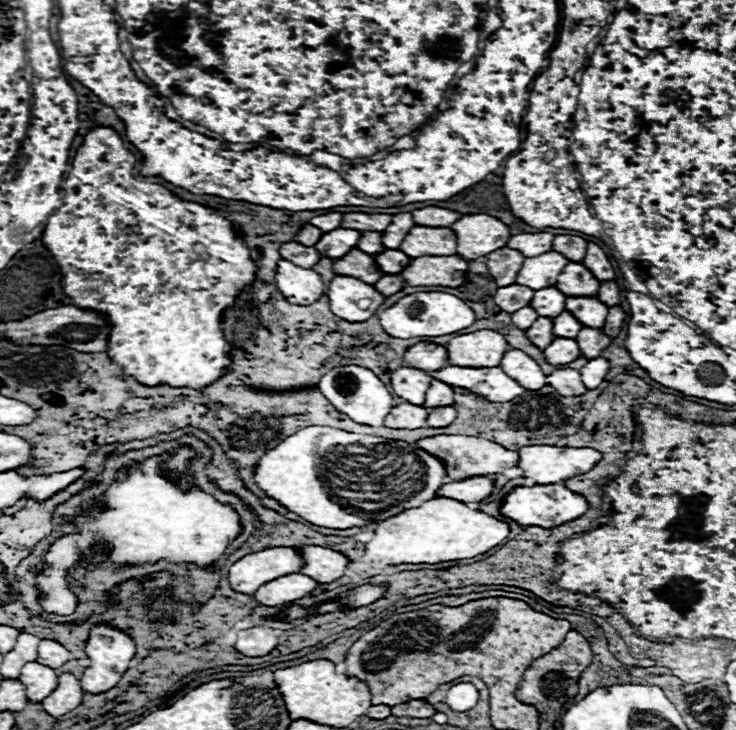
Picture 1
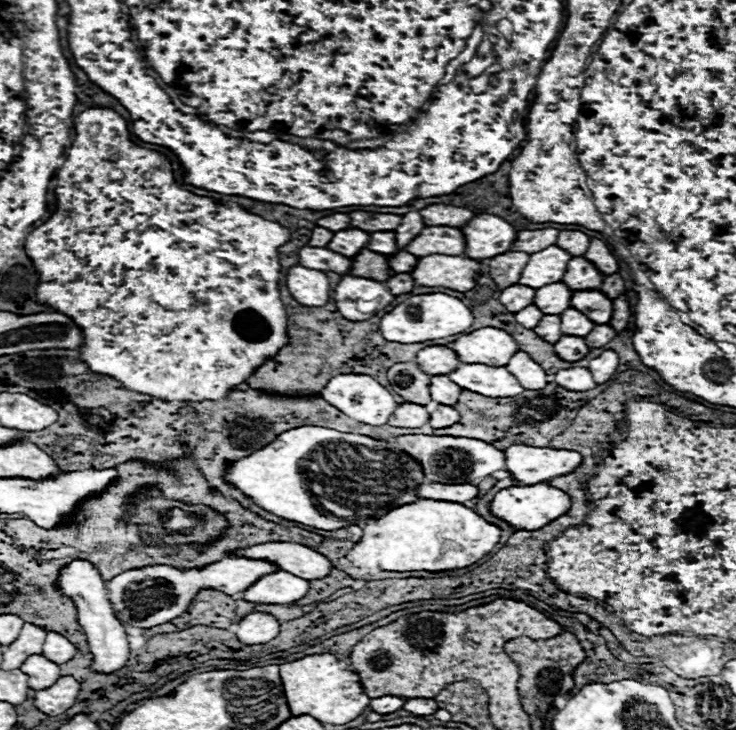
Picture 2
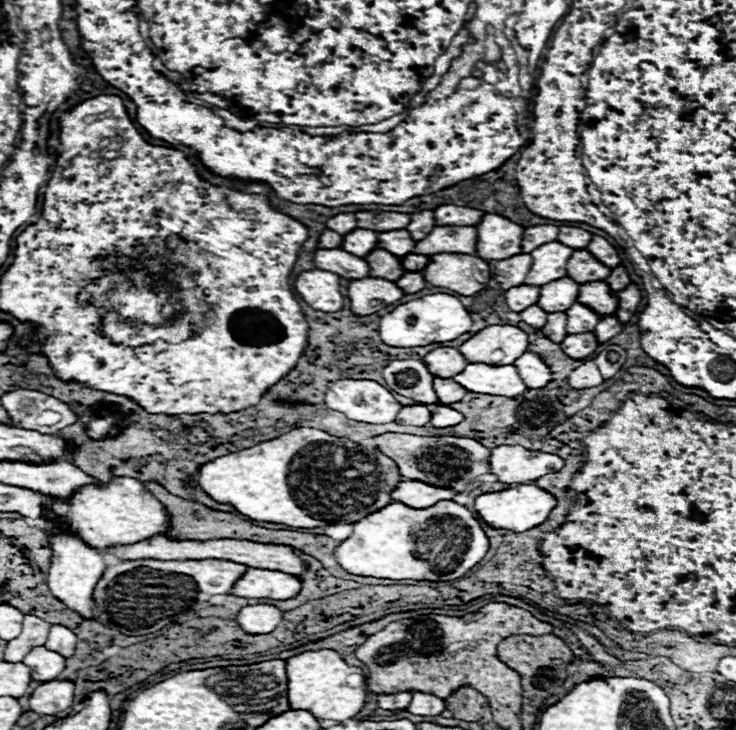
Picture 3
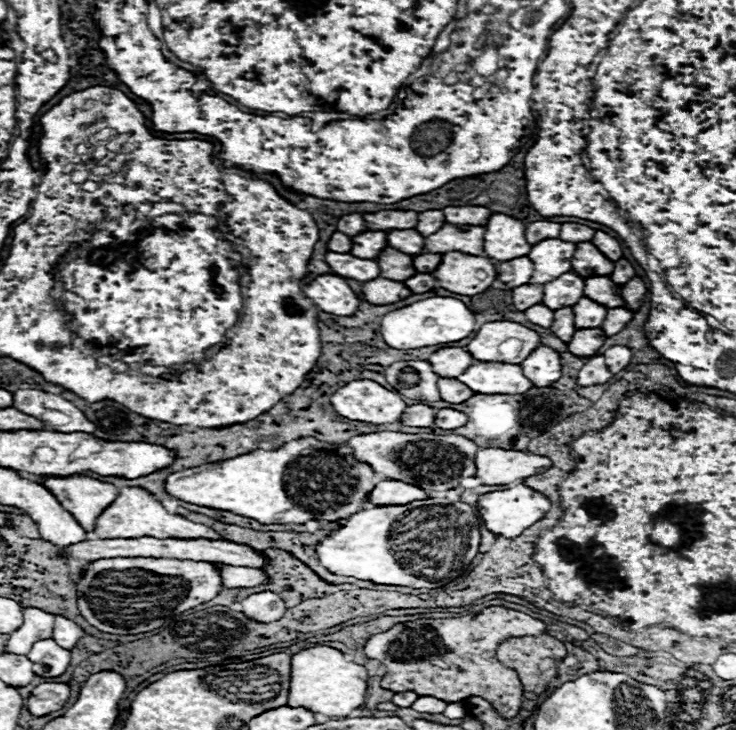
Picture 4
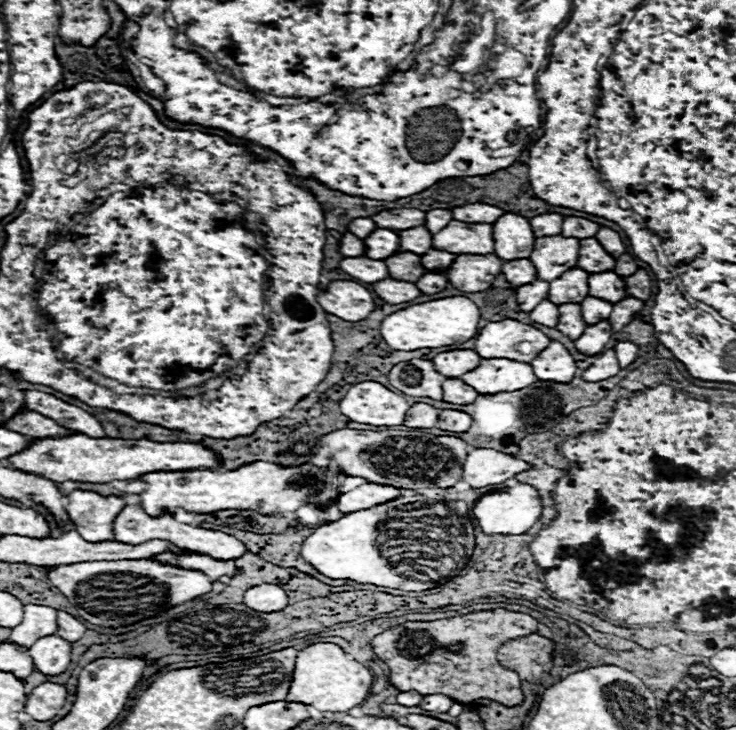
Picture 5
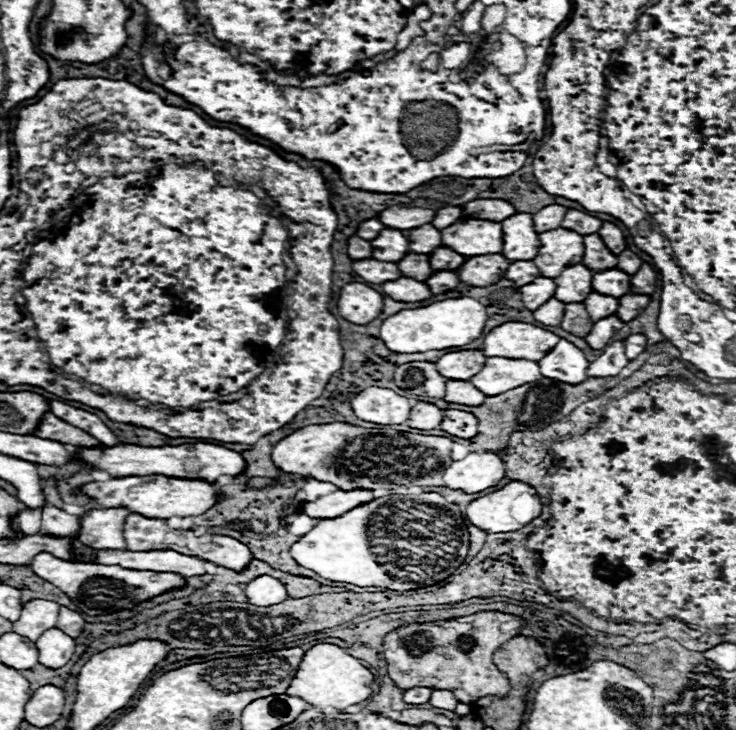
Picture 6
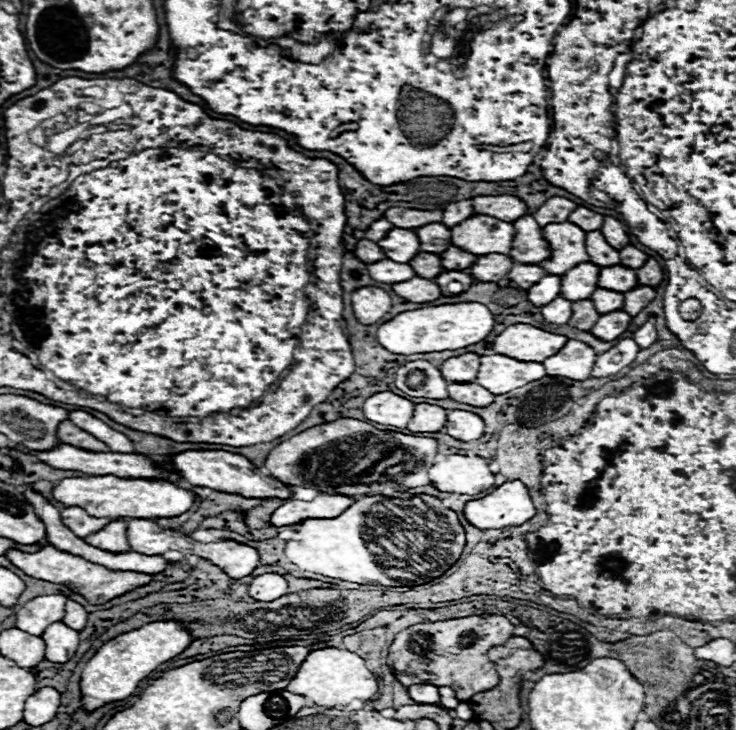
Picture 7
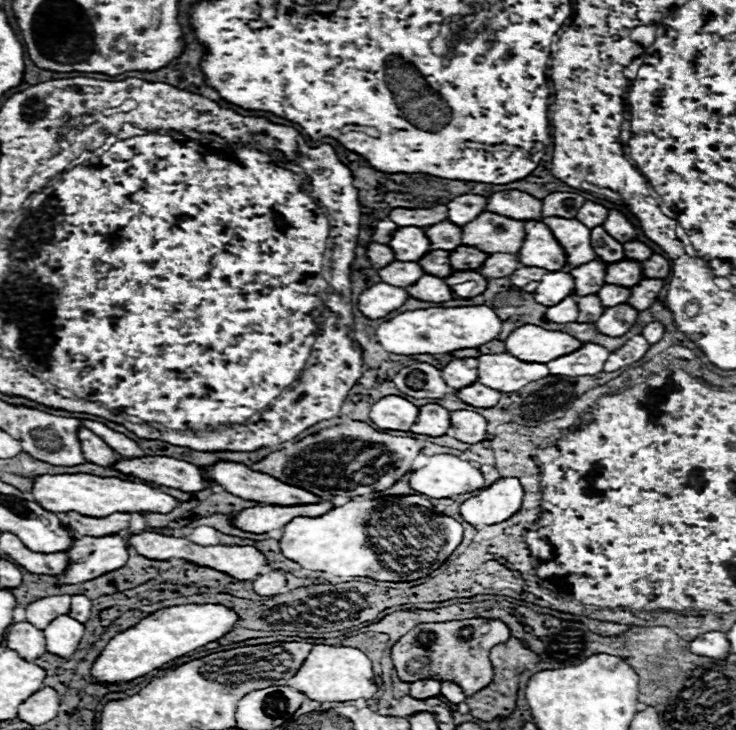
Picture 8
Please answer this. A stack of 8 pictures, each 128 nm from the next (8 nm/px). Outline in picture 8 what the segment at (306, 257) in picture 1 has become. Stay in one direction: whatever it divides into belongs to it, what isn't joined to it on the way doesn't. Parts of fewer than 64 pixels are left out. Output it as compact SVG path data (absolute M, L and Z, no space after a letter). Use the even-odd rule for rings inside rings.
M394 262L388 264L386 268L378 270L378 276L386 282L386 284L394 284L398 288L406 288L410 284L414 284L414 280L420 280L424 274L420 264L402 264L402 262Z

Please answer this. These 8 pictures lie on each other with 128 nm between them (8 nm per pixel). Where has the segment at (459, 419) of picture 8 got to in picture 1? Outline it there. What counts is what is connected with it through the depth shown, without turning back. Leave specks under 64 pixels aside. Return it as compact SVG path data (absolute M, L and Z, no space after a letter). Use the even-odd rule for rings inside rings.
M442 406L427 408L428 417L426 422L432 428L444 428L456 420L456 408L454 406Z

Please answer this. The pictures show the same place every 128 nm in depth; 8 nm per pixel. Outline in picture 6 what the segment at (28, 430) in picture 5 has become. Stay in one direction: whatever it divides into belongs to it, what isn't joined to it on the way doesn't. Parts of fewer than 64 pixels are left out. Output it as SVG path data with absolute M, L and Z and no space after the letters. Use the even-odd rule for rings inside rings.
M48 412L44 416L44 422L42 422L42 426L38 426L36 436L56 440L56 442L62 442L62 444L84 446L84 448L102 446L98 440L94 440L94 436L82 432L80 428L74 428L72 424L66 424L64 420L58 420L58 416L54 416L52 412Z

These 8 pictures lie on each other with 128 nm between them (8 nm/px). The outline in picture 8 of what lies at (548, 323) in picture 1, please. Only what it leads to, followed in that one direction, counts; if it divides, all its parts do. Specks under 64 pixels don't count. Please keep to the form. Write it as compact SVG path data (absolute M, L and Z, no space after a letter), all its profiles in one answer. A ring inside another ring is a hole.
M578 296L576 298L576 304L578 304L578 322L596 322L598 316L604 312L604 306L602 302L598 300L598 296Z

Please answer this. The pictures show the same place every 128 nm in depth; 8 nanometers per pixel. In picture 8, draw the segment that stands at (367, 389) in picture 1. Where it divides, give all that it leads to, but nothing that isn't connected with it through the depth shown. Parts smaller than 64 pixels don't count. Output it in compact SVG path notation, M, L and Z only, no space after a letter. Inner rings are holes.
M384 396L370 408L370 420L382 430L410 430L418 418L418 406L400 396Z

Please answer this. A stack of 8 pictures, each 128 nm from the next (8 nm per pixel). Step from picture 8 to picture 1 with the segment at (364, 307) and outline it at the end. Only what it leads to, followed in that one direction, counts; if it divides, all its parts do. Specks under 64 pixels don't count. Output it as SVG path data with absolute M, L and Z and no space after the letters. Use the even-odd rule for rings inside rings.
M288 260L278 262L276 284L284 294L284 298L290 304L298 304L298 306L306 306L320 300L326 288L318 272L300 268Z

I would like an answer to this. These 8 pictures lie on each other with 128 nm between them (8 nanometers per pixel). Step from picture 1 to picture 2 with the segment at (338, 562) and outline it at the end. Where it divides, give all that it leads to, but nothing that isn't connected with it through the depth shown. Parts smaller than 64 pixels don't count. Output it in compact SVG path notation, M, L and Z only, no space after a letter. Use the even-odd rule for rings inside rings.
M266 542L242 548L236 556L246 556L250 560L268 560L270 564L278 564L278 568L294 572L294 576L302 576L304 580L324 578L332 570L332 564L330 560L326 560L326 556L294 542Z

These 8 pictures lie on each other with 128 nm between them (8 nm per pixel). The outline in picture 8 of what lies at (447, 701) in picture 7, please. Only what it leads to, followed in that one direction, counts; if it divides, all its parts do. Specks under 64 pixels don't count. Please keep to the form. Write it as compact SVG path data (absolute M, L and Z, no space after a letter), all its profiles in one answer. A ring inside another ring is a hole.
M442 682L442 688L440 688L440 694L448 700L448 702L452 702L452 704L460 704L460 702L464 702L464 692L462 692L462 688L458 686L458 684L454 684L454 682Z

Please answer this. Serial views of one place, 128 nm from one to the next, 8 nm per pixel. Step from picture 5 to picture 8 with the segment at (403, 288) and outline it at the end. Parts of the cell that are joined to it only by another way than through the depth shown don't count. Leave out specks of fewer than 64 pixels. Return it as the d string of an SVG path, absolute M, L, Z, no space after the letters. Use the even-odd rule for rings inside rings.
M424 274L416 284L406 288L408 294L422 302L448 302L452 300L452 288L444 282L444 278Z

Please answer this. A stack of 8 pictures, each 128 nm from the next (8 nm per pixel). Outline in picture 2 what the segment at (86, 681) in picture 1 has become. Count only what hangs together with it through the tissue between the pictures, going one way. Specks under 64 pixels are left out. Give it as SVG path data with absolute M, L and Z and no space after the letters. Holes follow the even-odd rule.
M72 560L70 564L60 568L56 588L74 602L76 618L88 636L88 646L94 656L92 670L94 672L114 672L114 670L122 668L130 656L126 630L114 616L114 610L106 596L106 584L104 584L98 568L94 568L92 562L88 562L88 560Z

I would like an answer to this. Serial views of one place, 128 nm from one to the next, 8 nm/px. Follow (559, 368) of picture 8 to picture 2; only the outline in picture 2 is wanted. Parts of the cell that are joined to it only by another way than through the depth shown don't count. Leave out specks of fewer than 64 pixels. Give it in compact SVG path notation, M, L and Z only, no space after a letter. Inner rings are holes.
M516 352L510 362L506 364L508 372L514 374L518 378L518 382L526 388L526 390L538 390L544 388L548 384L546 380L546 372L540 364L536 364L526 352Z

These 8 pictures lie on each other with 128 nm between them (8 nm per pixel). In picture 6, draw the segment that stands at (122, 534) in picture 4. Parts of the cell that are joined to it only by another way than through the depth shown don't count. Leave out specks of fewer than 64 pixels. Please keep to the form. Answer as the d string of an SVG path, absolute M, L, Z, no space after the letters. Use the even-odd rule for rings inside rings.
M130 514L124 524L124 538L126 538L126 548L136 550L136 552L150 552L150 550L176 550L188 556L198 556L202 560L210 560L218 566L224 566L234 572L242 572L248 568L252 562L252 552L246 544L230 538L230 536L218 536L218 534L206 534L206 536L196 536L192 530L172 530L166 526L164 520L154 520L146 518L140 514Z

